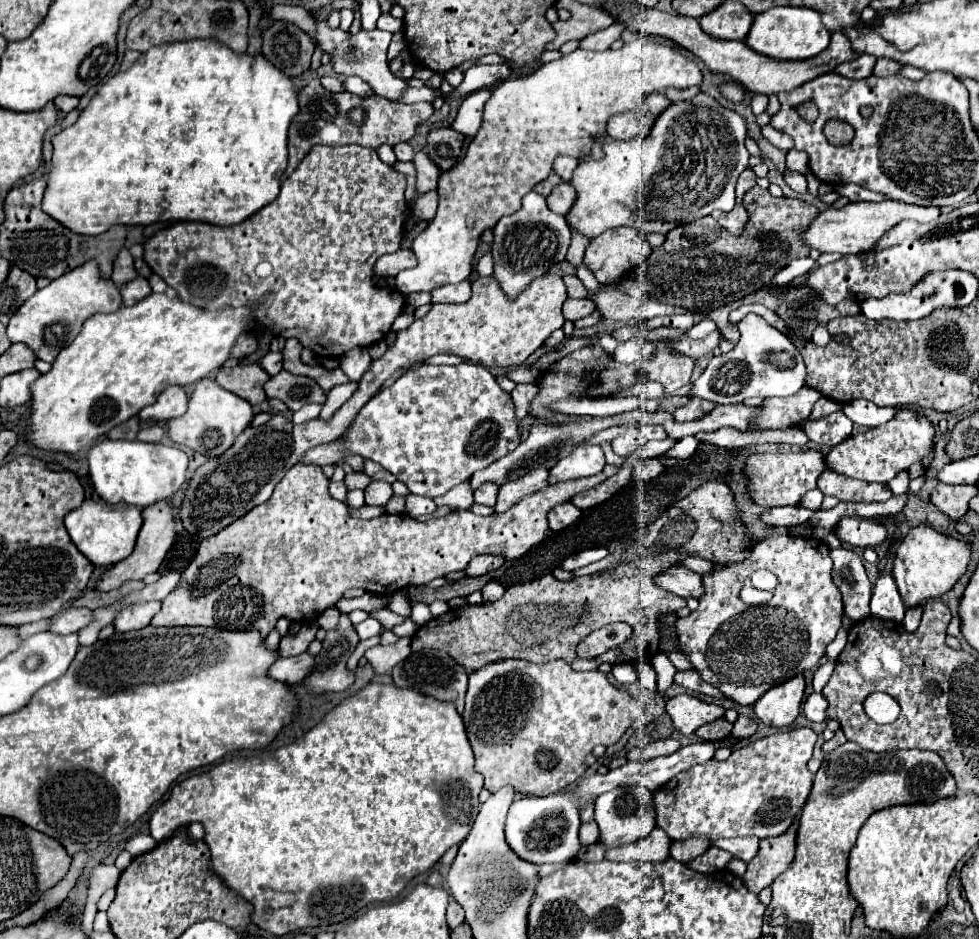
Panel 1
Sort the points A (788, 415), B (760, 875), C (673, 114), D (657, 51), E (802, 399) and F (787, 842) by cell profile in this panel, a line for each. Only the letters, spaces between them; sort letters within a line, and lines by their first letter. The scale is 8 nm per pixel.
A E
B F
C
D

